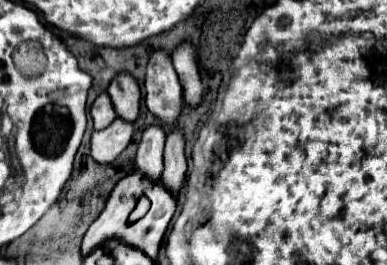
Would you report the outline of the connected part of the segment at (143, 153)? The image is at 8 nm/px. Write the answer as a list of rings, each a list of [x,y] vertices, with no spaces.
[[[154,124],[148,126],[142,134],[142,142],[138,146],[138,154],[136,154],[136,170],[148,178],[150,182],[158,182],[164,170],[162,164],[162,152],[164,152],[164,130]]]

